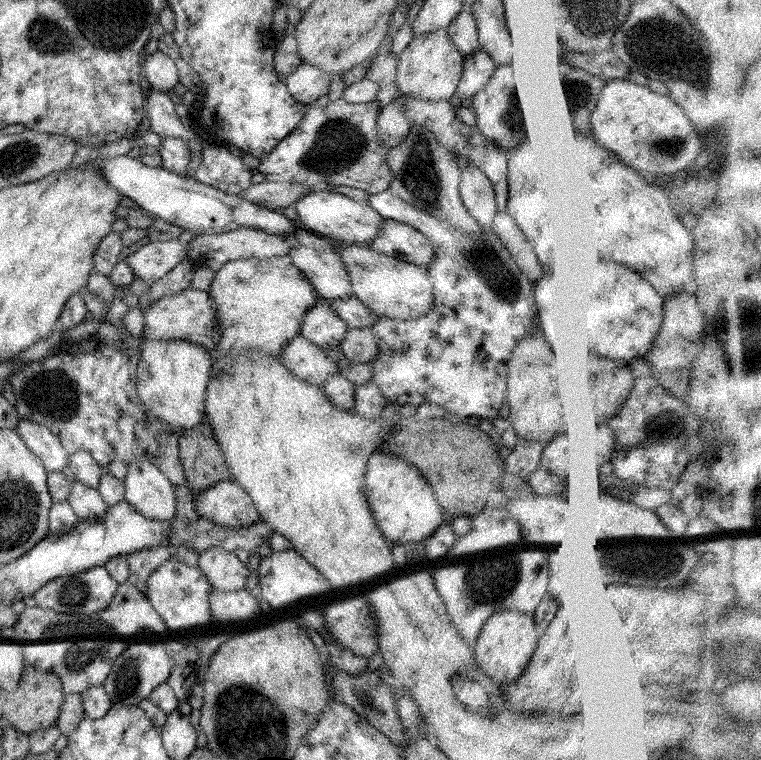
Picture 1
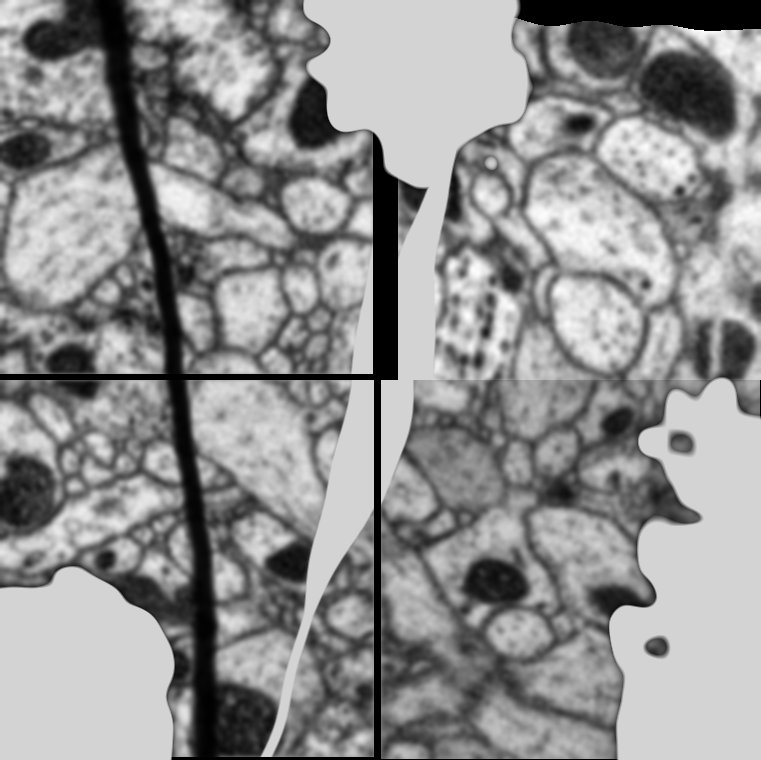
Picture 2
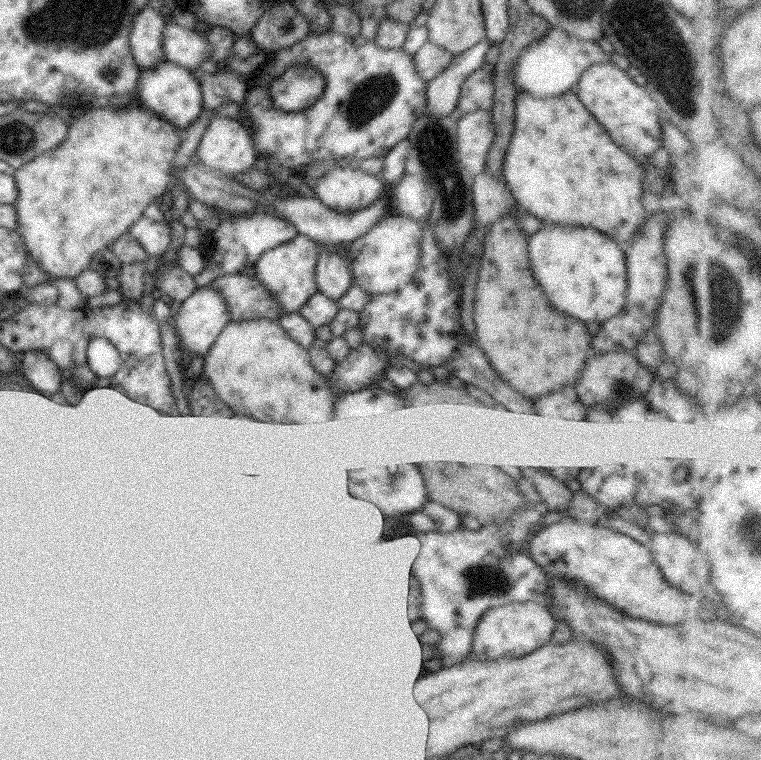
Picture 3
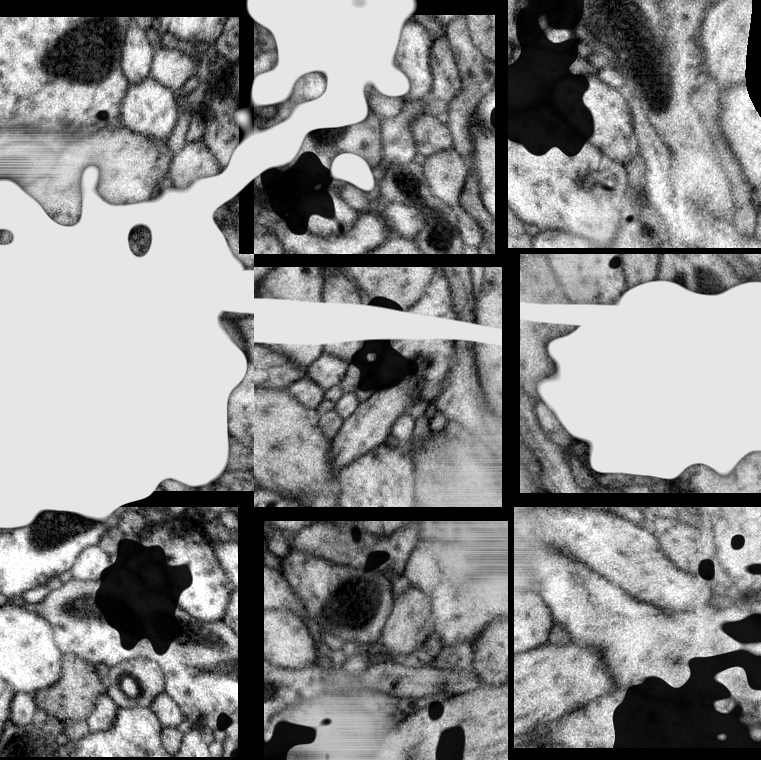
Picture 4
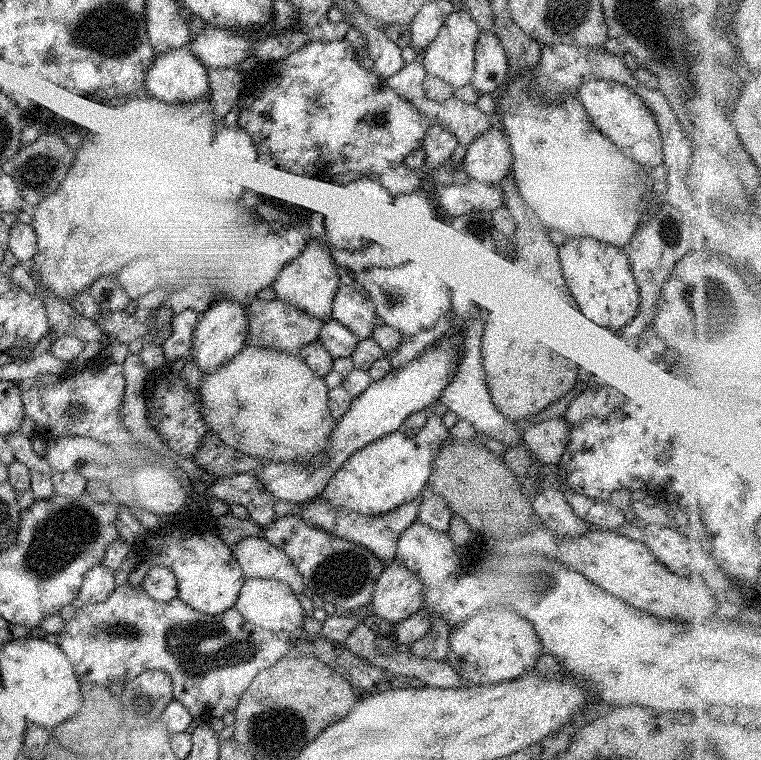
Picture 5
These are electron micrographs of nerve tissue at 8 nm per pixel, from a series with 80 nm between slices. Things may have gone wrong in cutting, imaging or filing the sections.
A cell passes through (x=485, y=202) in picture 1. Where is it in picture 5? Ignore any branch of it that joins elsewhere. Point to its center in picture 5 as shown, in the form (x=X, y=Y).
(x=488, y=160)

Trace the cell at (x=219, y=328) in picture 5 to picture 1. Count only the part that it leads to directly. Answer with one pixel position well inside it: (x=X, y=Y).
(x=172, y=380)

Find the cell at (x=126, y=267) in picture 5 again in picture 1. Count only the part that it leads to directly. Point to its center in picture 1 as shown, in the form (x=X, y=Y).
(x=155, y=260)

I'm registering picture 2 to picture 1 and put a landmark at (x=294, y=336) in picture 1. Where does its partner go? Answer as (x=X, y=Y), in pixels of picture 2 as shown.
(x=271, y=348)

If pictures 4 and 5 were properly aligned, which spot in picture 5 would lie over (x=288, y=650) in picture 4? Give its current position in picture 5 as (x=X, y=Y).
(x=271, y=611)

